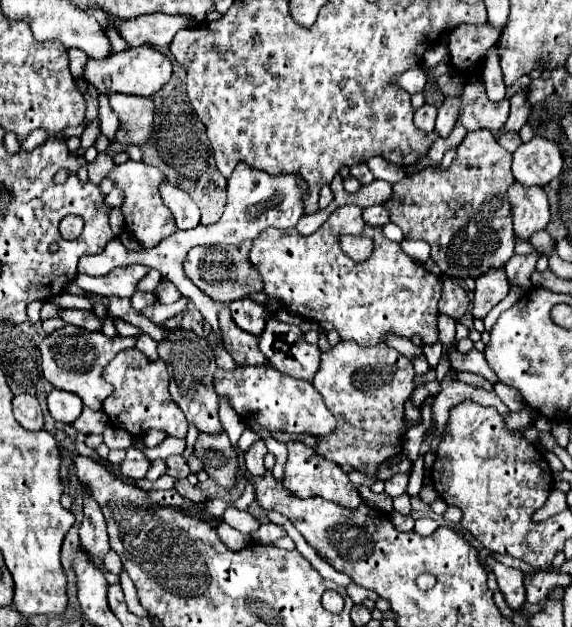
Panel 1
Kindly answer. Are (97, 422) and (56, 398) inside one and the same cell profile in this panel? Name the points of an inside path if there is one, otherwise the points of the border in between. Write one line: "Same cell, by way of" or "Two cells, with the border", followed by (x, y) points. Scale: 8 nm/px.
Two cells, with the border (72, 424), (76, 422), (76, 419), (79, 419), (81, 417), (82, 411), (85, 409), (85, 407)

